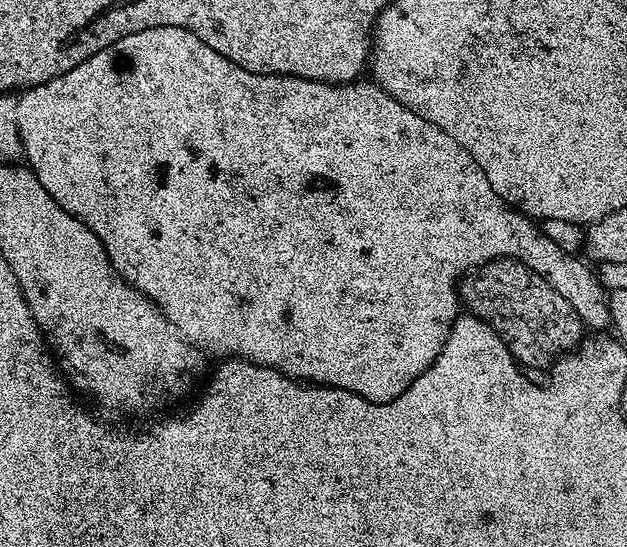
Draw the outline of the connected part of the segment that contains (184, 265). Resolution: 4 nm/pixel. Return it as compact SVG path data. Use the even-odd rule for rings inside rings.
M152 26L148 30L140 30L136 34L128 34L124 38L120 38L120 42L100 50L100 54L92 54L92 58L88 58L84 62L80 62L80 66L52 78L47 84L35 84L27 87L17 97L17 102L16 126L18 127L18 136L22 139L24 160L30 171L36 174L40 186L44 186L44 190L48 190L51 198L65 212L75 216L81 224L87 224L101 238L102 245L106 247L106 253L110 263L114 266L115 272L121 274L134 287L140 289L149 300L153 300L158 305L158 309L182 331L183 336L195 348L202 349L203 353L219 352L219 357L222 358L250 360L253 364L262 365L263 368L274 368L285 376L291 376L294 380L327 388L348 390L352 394L364 398L370 404L383 404L400 394L404 394L404 390L408 390L410 383L426 370L440 354L442 344L446 341L446 335L450 333L450 327L453 326L454 319L460 314L460 292L458 287L462 277L471 270L481 269L482 265L489 264L492 260L507 258L519 260L523 265L529 265L530 268L537 269L538 272L542 273L542 276L546 276L546 279L554 284L554 287L559 288L564 301L572 306L572 310L575 311L575 314L582 320L587 329L606 330L611 327L608 293L602 287L601 282L598 281L597 271L585 259L579 258L575 253L560 250L560 246L556 246L556 242L552 242L552 238L544 235L541 227L531 217L525 216L518 209L511 208L509 204L503 202L496 192L488 186L488 180L484 178L478 163L455 140L448 138L448 134L444 134L444 130L432 126L432 122L420 118L412 110L408 110L403 104L396 102L396 98L389 96L379 84L373 83L369 79L359 78L353 84L337 85L316 82L299 76L269 76L259 72L249 72L240 66L236 66L236 62L224 58L224 54L212 50L212 46L208 46L203 42L195 32L189 32L180 26Z

